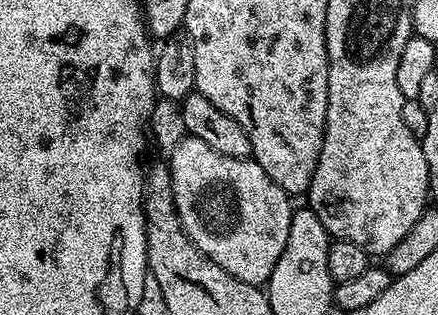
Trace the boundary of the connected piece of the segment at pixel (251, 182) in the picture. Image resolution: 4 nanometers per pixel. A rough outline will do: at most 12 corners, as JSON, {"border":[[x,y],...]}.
{"border":[[189,135],[168,164],[188,239],[265,286],[288,194],[250,157]]}

